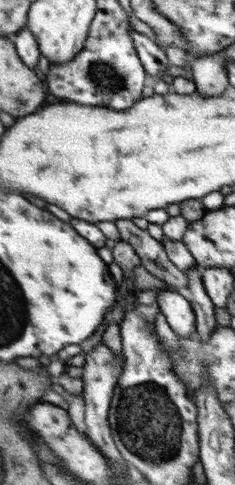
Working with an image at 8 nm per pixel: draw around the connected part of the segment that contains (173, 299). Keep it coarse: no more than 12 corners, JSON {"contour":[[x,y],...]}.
{"contour":[[159,290],[159,313],[179,336],[195,332],[189,301],[171,290]]}

